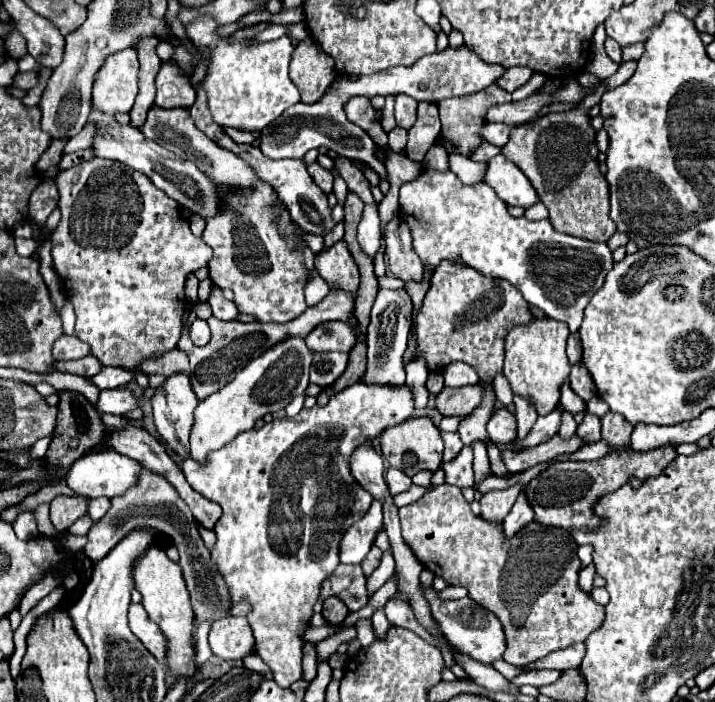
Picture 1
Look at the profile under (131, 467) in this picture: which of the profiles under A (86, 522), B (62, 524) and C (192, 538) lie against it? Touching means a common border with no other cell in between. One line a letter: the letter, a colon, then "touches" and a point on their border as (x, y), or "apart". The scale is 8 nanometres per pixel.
A: apart
B: touches (81, 496)
C: touches (129, 487)

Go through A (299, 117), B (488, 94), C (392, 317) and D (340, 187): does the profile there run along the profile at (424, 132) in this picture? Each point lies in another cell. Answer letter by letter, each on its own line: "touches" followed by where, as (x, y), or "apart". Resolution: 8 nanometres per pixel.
A: touches (428, 101)
B: touches (439, 118)
C: apart
D: apart

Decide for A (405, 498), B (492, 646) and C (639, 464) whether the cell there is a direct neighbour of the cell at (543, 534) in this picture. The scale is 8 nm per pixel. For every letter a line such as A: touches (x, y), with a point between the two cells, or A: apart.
A: touches (413, 501)
B: touches (496, 617)
C: touches (550, 526)

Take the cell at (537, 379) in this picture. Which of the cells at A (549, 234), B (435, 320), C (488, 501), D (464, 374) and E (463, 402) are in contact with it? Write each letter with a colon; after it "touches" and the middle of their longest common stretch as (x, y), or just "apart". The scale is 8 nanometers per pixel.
A: touches (560, 321)
B: touches (504, 340)
C: apart
D: apart
E: apart

